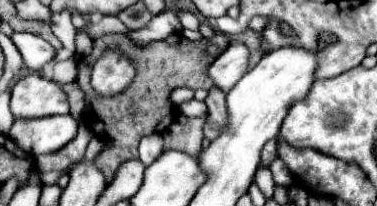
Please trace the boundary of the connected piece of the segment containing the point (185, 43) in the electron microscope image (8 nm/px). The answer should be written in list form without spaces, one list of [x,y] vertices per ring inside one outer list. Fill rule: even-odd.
[[[114,33],[114,37],[104,35],[104,37],[100,37],[100,41],[94,41],[94,51],[88,57],[82,57],[78,61],[76,83],[80,85],[80,89],[86,95],[86,109],[82,113],[84,123],[92,129],[92,133],[98,133],[98,137],[106,135],[110,141],[114,141],[112,149],[102,151],[94,159],[108,181],[114,179],[120,163],[138,159],[138,143],[144,135],[164,133],[168,129],[168,125],[172,121],[164,121],[164,119],[174,113],[170,93],[176,87],[190,87],[190,89],[210,89],[212,87],[212,81],[206,71],[212,65],[212,61],[216,57],[220,57],[220,53],[226,51],[228,45],[230,45],[230,39],[224,33],[218,33],[218,39],[200,39],[200,41],[190,41],[182,33],[172,33],[170,37],[148,43],[148,45],[134,45],[128,35],[118,35],[118,33]],[[112,43],[116,47],[120,47],[120,51],[126,53],[136,63],[138,73],[134,77],[132,85],[124,93],[114,95],[114,97],[100,97],[90,87],[90,71],[92,71],[94,61]]]

